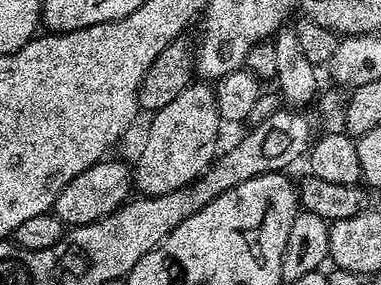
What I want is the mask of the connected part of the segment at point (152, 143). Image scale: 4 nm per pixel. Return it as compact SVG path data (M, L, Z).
M191 83L172 103L160 109L149 119L150 130L146 133L146 142L142 145L142 154L138 157L138 166L132 169L132 185L143 197L168 195L168 191L176 191L185 185L191 185L195 179L212 164L218 145L218 123L220 124L219 103L215 90L206 83Z

